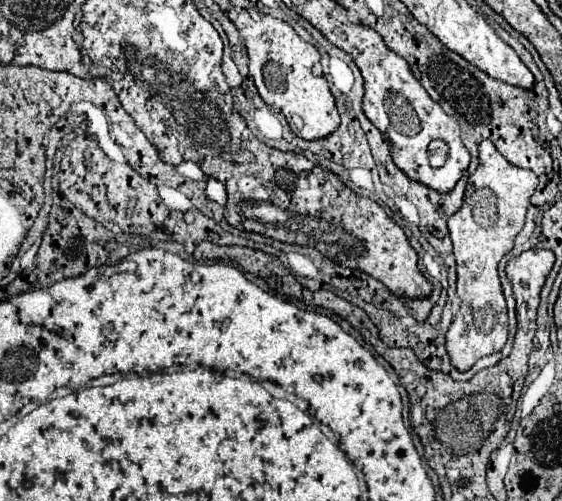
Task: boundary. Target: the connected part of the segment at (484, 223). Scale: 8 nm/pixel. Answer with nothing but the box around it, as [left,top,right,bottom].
[446,141,538,371]

